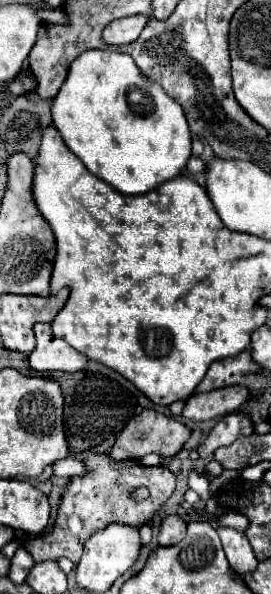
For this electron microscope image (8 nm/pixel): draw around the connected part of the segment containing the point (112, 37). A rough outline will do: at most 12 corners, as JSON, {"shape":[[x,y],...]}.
{"shape":[[146,17],[114,20],[102,31],[108,45],[135,41]]}

